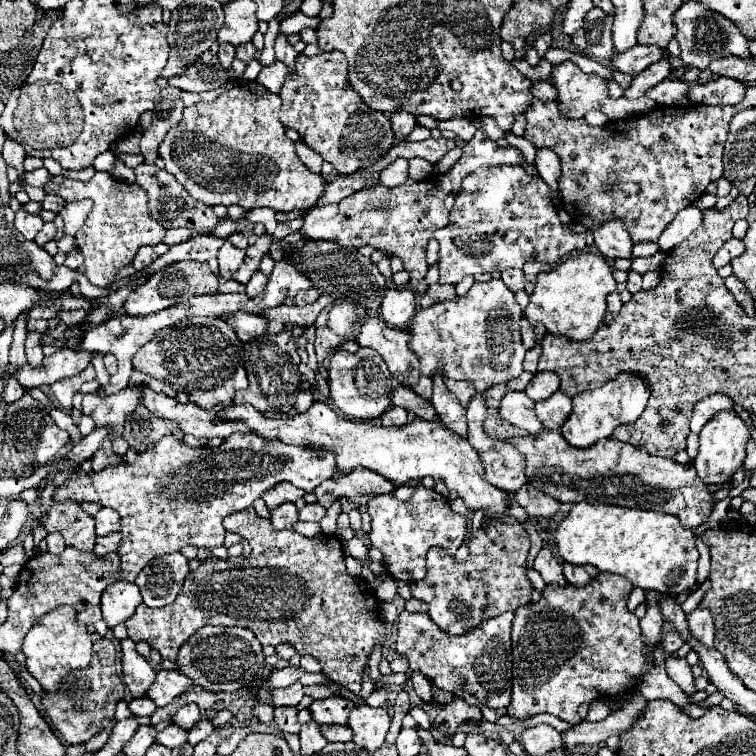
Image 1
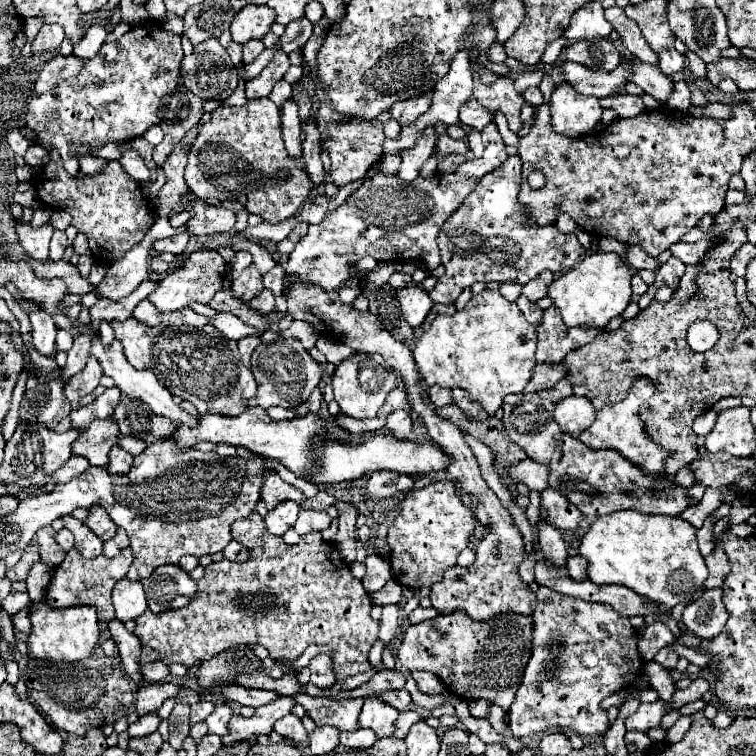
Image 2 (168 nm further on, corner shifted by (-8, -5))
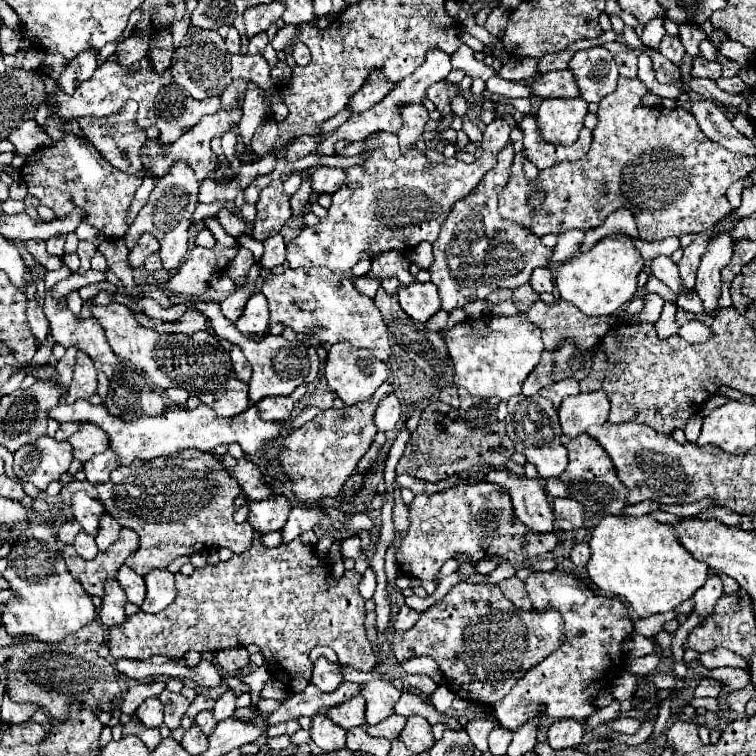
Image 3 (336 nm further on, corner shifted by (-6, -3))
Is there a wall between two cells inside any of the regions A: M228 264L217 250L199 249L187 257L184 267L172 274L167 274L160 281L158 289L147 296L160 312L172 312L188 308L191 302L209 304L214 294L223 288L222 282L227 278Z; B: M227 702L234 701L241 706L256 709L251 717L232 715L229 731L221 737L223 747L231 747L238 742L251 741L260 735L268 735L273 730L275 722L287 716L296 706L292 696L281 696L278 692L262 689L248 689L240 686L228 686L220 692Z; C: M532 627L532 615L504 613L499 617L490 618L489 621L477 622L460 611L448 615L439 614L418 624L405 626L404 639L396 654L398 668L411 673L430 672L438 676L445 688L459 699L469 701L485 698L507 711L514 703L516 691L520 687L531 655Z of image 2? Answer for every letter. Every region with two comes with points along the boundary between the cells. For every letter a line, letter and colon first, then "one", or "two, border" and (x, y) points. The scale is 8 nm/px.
A: one
B: two, border (281, 696), (267, 703), (254, 708)
C: one

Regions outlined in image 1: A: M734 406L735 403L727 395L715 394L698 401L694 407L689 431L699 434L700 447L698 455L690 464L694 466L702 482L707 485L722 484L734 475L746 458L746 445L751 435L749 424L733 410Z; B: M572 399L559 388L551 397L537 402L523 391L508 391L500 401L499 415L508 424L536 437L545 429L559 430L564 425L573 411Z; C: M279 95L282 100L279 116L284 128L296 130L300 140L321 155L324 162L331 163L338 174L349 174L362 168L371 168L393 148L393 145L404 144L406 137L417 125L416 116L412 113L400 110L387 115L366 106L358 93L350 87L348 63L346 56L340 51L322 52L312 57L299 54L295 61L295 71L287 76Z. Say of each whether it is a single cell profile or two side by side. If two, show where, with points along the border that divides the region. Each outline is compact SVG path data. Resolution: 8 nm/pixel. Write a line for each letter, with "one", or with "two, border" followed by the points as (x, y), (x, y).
A: two, border (732, 410), (718, 410), (701, 427), (699, 433)
B: two, border (535, 402), (535, 416), (545, 428)
C: two, border (388, 115), (392, 129), (395, 143)

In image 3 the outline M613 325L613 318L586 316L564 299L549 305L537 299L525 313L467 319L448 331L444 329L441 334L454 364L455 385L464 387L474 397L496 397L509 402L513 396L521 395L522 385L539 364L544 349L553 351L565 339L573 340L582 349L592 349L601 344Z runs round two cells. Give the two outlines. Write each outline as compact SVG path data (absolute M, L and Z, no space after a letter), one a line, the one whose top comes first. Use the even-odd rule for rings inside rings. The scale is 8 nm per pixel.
M537 299L530 308L525 312L530 322L537 324L541 330L542 343L544 349L553 351L561 340L571 339L578 347L582 349L592 349L601 344L607 332L613 328L613 318L608 316L586 316L582 311L572 303L561 299L552 304L546 304L542 300Z
M525 313L514 316L489 314L476 320L467 319L448 331L444 329L441 334L454 364L455 385L464 387L471 396L496 397L503 402L521 395L526 377L539 364L544 351L541 330Z

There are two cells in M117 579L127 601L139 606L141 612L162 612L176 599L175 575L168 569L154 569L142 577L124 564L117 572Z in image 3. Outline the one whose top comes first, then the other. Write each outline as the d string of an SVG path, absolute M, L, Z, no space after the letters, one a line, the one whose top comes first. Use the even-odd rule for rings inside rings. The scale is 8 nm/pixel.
M124 564L117 572L117 579L119 579L124 592L126 592L127 601L140 607L147 592L144 577Z
M154 569L143 577L147 592L140 611L147 614L162 612L176 599L175 575L168 569Z

